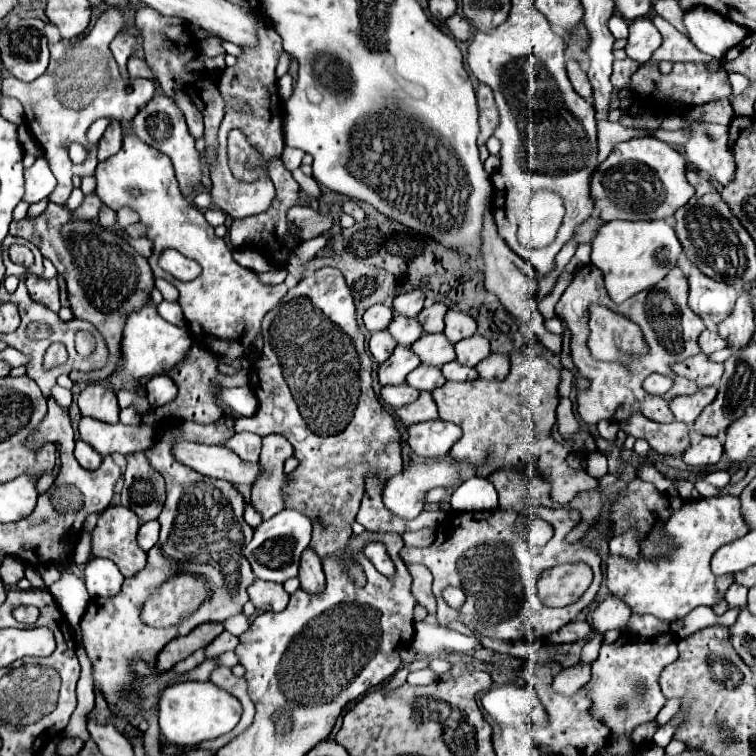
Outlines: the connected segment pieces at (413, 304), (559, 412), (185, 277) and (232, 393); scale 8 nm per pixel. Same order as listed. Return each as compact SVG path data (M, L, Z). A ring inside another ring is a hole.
M413 289L409 293L401 293L395 297L393 311L405 317L417 317L419 311L423 309L423 301L425 301L425 293L421 289Z
M561 399L556 409L557 427L559 427L559 435L563 439L571 439L581 427L573 415L573 409L571 409L571 401L569 399Z
M167 249L161 254L159 265L175 279L181 279L181 281L191 281L201 273L201 267L195 261L187 259L174 249Z
M221 387L217 391L217 399L227 403L233 411L237 411L243 417L253 417L257 411L257 397L249 387L235 387L235 389Z

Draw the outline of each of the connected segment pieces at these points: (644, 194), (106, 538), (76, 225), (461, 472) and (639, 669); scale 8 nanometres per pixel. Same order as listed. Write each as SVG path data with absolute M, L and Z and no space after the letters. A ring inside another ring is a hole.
M635 137L617 145L591 179L591 199L603 221L663 219L683 207L693 193L695 189L685 179L683 155L655 137Z
M107 507L93 529L93 557L111 559L123 575L133 575L145 565L145 551L137 545L139 517L123 507Z
M49 203L49 207L39 217L33 217L33 219L25 217L21 221L13 221L9 233L37 245L43 257L47 257L57 267L57 271L65 277L69 307L73 311L73 317L93 323L95 329L103 333L103 339L109 351L107 365L89 373L72 371L69 377L75 383L103 381L113 373L113 369L119 363L121 335L123 335L123 325L127 315L149 301L149 291L153 289L153 271L147 259L141 257L117 233L103 229L95 221L75 219L69 209L59 207L55 203Z
M451 457L425 459L425 461L419 461L419 471L415 467L415 473L403 471L403 473L397 473L397 475L389 477L389 481L387 481L385 489L383 489L383 503L391 513L395 513L395 515L399 515L403 519L415 519L423 511L425 495L427 495L429 489L435 489L435 487L457 487L467 477L479 475L479 473L481 473L481 469L473 469L473 465L451 461Z
M621 633L615 643L601 647L599 657L593 661L593 677L587 683L593 699L593 715L603 719L611 733L631 733L637 725L657 717L665 705L665 695L659 689L659 673L677 659L677 637L663 633L657 637L637 637L633 633ZM635 683L645 683L645 697L639 699Z

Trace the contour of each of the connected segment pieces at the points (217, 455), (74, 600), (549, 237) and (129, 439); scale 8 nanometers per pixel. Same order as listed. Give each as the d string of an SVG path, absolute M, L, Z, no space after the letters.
M177 441L173 445L173 457L195 469L197 473L213 479L223 479L229 483L253 485L257 479L259 465L243 463L233 451L219 445L201 445L191 441Z
M59 569L61 579L49 587L51 595L55 597L59 609L65 613L65 619L71 625L77 625L81 615L85 613L85 607L89 603L89 593L85 589L83 579L71 573L71 569Z
M537 191L519 221L519 241L525 247L539 249L555 239L563 219L563 201L557 193Z
M83 417L79 421L79 435L101 455L129 455L135 451L147 451L147 447L153 445L155 431L149 425L109 425L91 417Z

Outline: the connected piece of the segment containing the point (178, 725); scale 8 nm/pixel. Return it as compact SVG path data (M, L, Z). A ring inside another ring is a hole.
M181 681L161 691L159 699L159 729L167 743L191 749L205 739L215 739L229 733L241 717L241 705L235 697L217 689L211 681Z

